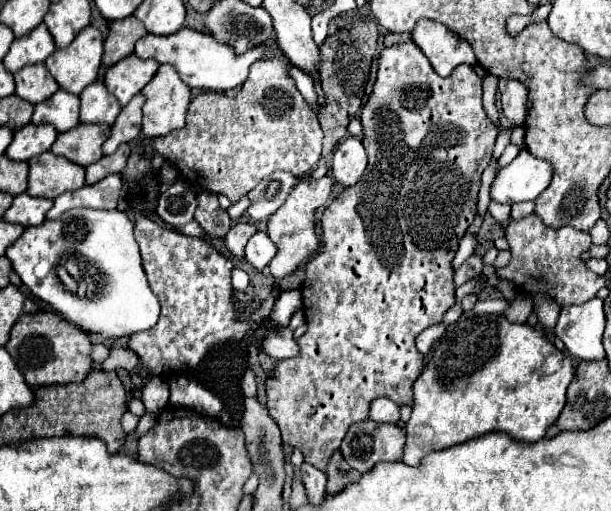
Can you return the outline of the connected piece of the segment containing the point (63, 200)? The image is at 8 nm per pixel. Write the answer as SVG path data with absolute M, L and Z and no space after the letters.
M109 174L105 180L93 184L93 186L83 186L75 192L61 194L55 198L53 208L47 212L47 218L59 218L63 212L71 208L117 208L117 200L121 194L121 176L119 174Z

